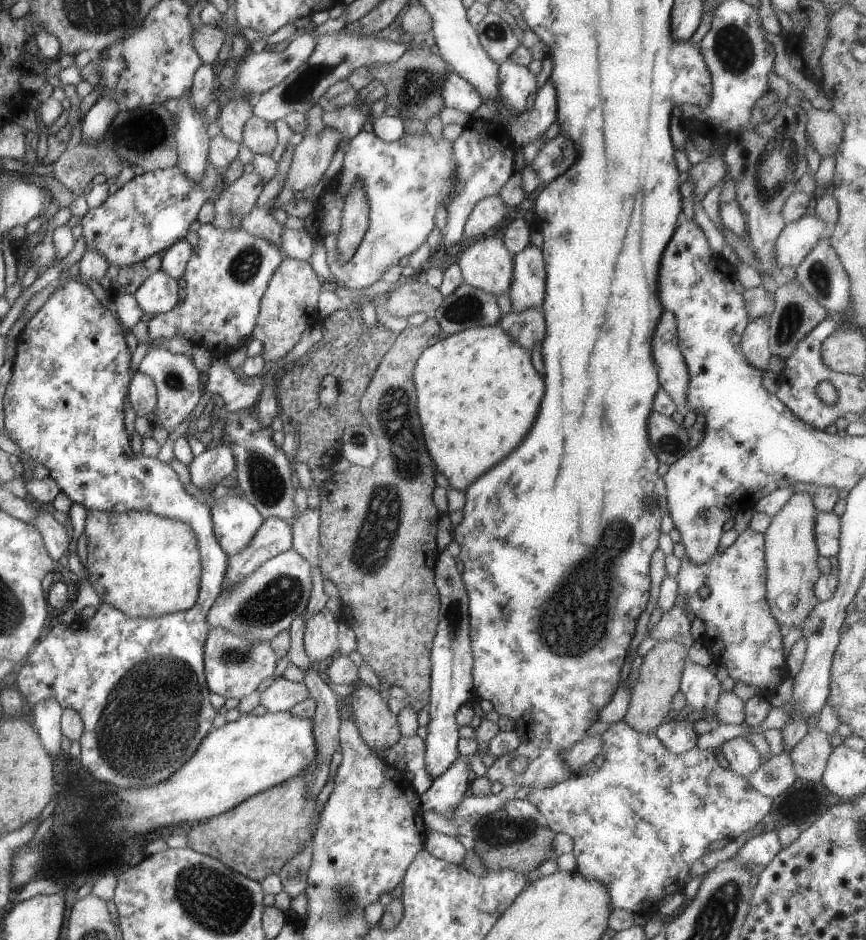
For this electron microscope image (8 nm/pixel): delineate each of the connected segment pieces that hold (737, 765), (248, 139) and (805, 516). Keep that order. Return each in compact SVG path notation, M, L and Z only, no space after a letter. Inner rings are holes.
M735 737L723 742L719 748L723 755L722 763L735 776L747 779L747 776L761 764L756 747L747 738Z
M251 115L243 124L240 145L255 155L269 156L271 150L275 148L276 138L272 122Z
M811 493L794 494L775 516L770 517L771 524L762 534L766 566L765 600L773 620L782 631L801 626L818 601L813 592L813 584L820 575L817 568L819 554L813 536L815 514Z

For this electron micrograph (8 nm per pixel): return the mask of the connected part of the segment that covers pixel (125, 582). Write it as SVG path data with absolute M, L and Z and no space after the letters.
M87 510L83 534L87 536L89 552L89 556L85 558L86 579L100 602L117 608L127 618L157 618L183 612L193 606L199 592L201 566L195 536L185 522L143 510L127 510L119 514L105 510Z

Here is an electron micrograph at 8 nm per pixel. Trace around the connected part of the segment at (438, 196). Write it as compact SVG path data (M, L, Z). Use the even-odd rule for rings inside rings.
M359 131L348 141L341 170L313 201L319 229L324 235L321 243L325 247L331 280L344 288L362 290L378 280L389 265L397 265L403 256L417 250L435 227L435 211L449 204L453 184L453 142L443 136L434 139L428 132L421 136L404 132L397 140L385 142L373 132ZM353 182L359 182L365 188L369 204L367 230L353 256L339 266L337 233L345 196Z

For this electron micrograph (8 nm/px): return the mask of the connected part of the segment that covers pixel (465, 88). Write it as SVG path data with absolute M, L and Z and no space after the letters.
M450 70L445 74L441 90L443 107L455 108L463 114L471 115L483 103L481 96L477 94L477 90L469 82L465 82L463 78Z

